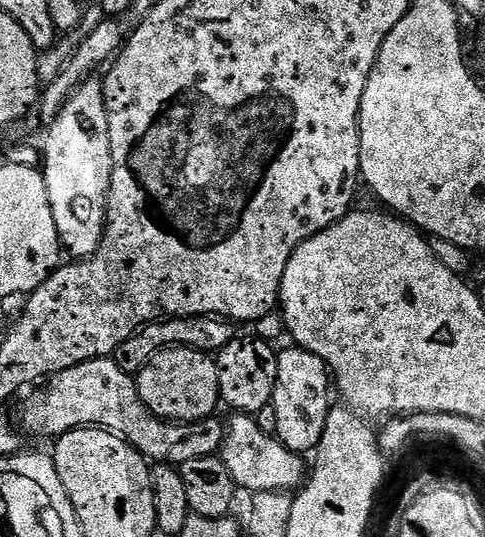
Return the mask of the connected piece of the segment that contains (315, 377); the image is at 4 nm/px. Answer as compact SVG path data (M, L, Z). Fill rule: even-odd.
M288 347L281 349L277 354L279 371L277 372L277 386L271 408L275 411L275 423L277 424L276 438L282 441L292 453L309 455L316 450L323 439L323 431L327 427L331 400L329 401L329 385L331 389L331 374L329 368L319 359L319 355L311 355L311 351Z

